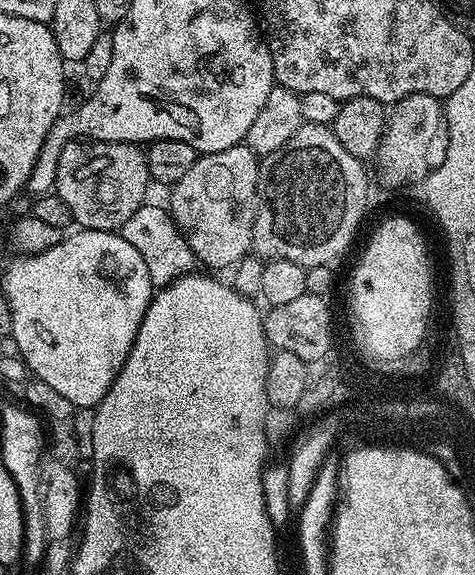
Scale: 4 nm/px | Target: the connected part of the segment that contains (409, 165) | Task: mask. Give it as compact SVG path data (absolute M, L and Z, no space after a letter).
M411 94L387 111L384 134L376 150L376 174L384 186L404 186L407 182L423 183L442 160L446 160L448 125L441 99L429 94Z

